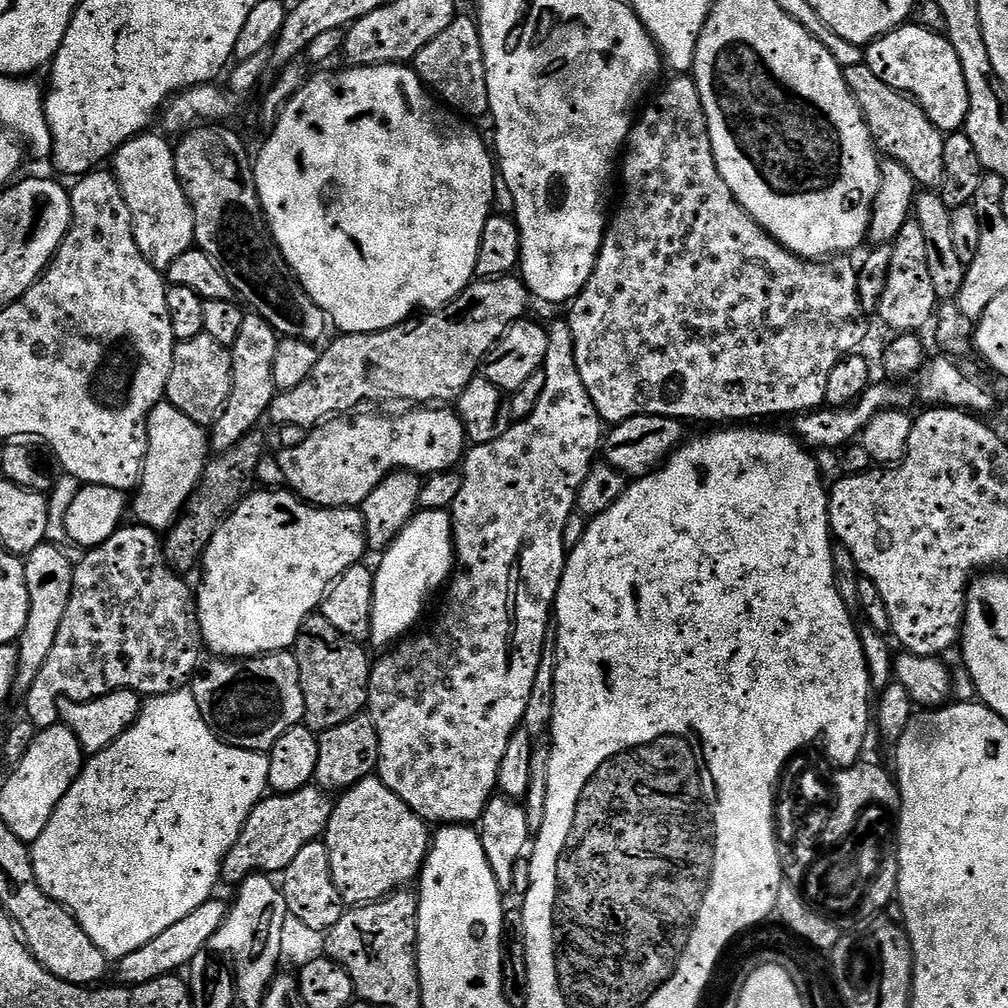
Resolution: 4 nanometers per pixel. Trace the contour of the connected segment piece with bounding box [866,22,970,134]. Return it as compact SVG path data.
M909 22L867 45L866 63L882 82L886 82L886 86L920 104L939 132L947 134L963 129L970 98L962 74L962 62L958 54L954 54L954 46L950 46L947 35Z

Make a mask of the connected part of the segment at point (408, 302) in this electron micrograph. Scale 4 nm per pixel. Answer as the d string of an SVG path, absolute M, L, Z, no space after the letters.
M375 64L369 68L348 66L345 69L345 72L328 72L325 76L313 75L304 83L302 90L298 90L294 98L288 100L288 105L276 119L276 125L267 133L268 141L261 146L260 157L255 157L254 175L267 231L272 233L285 262L292 267L292 273L310 294L312 301L324 311L335 327L336 324L340 327L341 333L381 332L393 328L395 324L405 323L415 308L443 310L473 283L482 226L486 226L486 218L494 212L494 178L498 168L489 145L487 148L483 138L471 132L466 125L457 126L456 136L444 136L440 129L440 116L436 113L437 101L420 81L415 67Z

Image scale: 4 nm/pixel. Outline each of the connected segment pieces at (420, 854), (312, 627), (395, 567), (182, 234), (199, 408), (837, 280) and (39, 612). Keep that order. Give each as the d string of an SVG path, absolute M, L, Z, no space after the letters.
M371 775L333 803L326 843L338 894L342 894L345 905L359 906L382 900L419 877L428 856L430 828L398 794Z
M313 614L306 618L294 645L304 699L303 727L317 734L334 730L334 726L350 722L350 718L367 709L372 664L360 648L363 647L357 641L338 634L324 616Z
M417 511L396 541L384 549L379 560L380 565L374 568L376 581L370 640L384 650L403 640L417 627L415 624L419 622L432 592L439 593L449 583L454 571L451 511Z
M141 134L128 140L111 157L110 168L120 183L122 198L126 198L126 206L132 215L138 250L142 250L150 266L167 270L178 254L186 254L193 247L196 231L192 203L178 182L173 145L168 145L163 135L152 135Z
M202 335L177 343L174 362L170 366L166 400L178 406L186 418L194 418L194 422L205 426L215 424L228 404L231 385L232 353L229 348L222 346L222 342L214 342L214 338Z
M680 74L680 75L677 75L677 76L676 76L676 77L675 77L675 78L672 78L672 79L676 79L676 80L672 80L672 81L670 81L670 82L669 82L669 84L668 84L668 85L666 85L666 86L665 86L665 88L664 88L664 89L662 89L662 90L661 90L661 92L660 92L660 93L658 93L658 94L657 94L657 96L656 96L656 97L654 97L654 98L653 98L653 100L652 100L652 105L650 105L650 106L649 106L649 108L648 108L648 109L646 109L646 110L645 110L645 112L644 112L644 113L642 113L642 114L641 114L641 116L638 116L638 119L637 119L637 120L636 120L636 121L635 121L635 123L633 123L633 125L632 125L632 131L631 131L631 132L629 132L629 133L628 133L628 139L627 139L627 141L626 141L626 151L625 151L625 152L624 152L624 153L623 153L623 156L622 156L622 164L623 164L623 160L624 160L624 197L622 197L622 198L621 198L621 200L620 200L620 205L618 205L618 206L617 206L617 208L616 208L616 213L614 213L614 214L613 214L613 216L612 216L612 213L611 213L611 216L610 216L610 219L609 219L609 220L608 220L608 221L607 221L607 224L606 224L606 227L605 227L605 229L604 229L604 241L603 241L603 242L602 242L602 246L601 246L601 247L600 247L600 253L599 253L599 254L598 254L598 258L597 258L597 259L596 259L596 265L595 265L595 266L594 266L594 270L593 270L593 271L592 271L592 273L591 273L591 274L590 274L590 278L589 278L589 279L588 279L588 281L587 281L587 282L586 282L586 286L585 286L585 287L584 287L584 288L583 288L583 289L582 289L582 290L581 290L581 292L579 292L579 294L578 294L578 295L576 295L576 299L575 299L575 300L573 300L573 301L571 301L571 304L570 304L570 307L569 307L569 308L568 308L568 309L567 309L567 311L568 311L568 310L569 310L569 312L568 312L568 313L566 313L566 319L567 319L567 321L568 321L568 325L569 325L569 326L570 326L570 334L571 334L571 335L572 335L572 337L573 337L573 338L574 338L574 358L575 358L575 359L576 359L576 365L577 365L577 366L578 366L578 374L579 374L579 375L580 375L580 377L581 377L581 378L582 378L582 386L586 386L586 390L587 390L587 391L588 391L588 393L589 393L589 394L590 394L590 398L591 398L591 399L592 399L592 401L593 401L593 402L594 402L594 406L595 406L595 407L596 407L596 409L597 409L597 410L598 410L598 414L599 414L599 415L600 415L600 418L601 418L601 421L603 421L603 423L604 423L604 424L605 424L605 425L608 425L608 426L615 426L615 425L618 425L618 424L621 424L621 423L622 423L622 422L626 422L626 421L627 421L627 420L629 420L629 419L630 419L630 418L634 418L634 417L635 417L635 416L671 416L671 417L672 417L672 419L673 419L673 420L679 420L679 421L681 421L681 422L689 422L689 421L688 421L688 420L720 420L720 421L716 421L716 422L756 422L756 421L759 421L759 420L756 420L756 419L758 419L758 418L759 418L759 416L788 416L788 415L790 415L790 416L789 416L789 417L791 417L791 416L792 416L792 415L793 415L793 414L803 414L803 413L805 413L805 412L810 412L810 411L813 411L813 410L816 410L816 409L819 409L819 408L820 408L820 407L821 407L821 405L823 405L823 404L824 404L824 399L825 399L825 398L826 398L826 381L828 381L828 379L829 379L829 378L830 378L830 370L834 370L834 366L838 366L838 362L839 362L839 361L840 361L840 359L842 359L842 358L843 358L843 357L844 357L844 356L850 356L850 355L853 355L853 353L855 353L855 352L856 352L856 351L857 351L857 349L859 349L859 348L856 348L856 347L858 347L858 346L859 346L859 344L860 344L860 343L862 343L862 342L863 342L863 340L864 340L864 339L866 339L866 338L867 338L867 336L868 336L868 324L867 324L867 322L866 322L866 321L864 321L864 320L867 320L867 319L866 319L866 314L865 314L865 312L864 312L864 311L863 311L863 310L862 310L862 306L861 306L861 305L860 305L860 299L859 299L859 298L858 298L858 278L857 278L857 277L856 277L856 274L857 274L857 271L858 271L858 268L857 268L857 265L856 265L856 264L855 264L855 263L854 263L854 264L853 264L853 265L852 265L852 264L851 264L851 262L850 262L850 261L848 261L848 260L851 260L851 259L848 259L848 258L836 258L836 259L833 259L833 260L832 260L832 261L831 261L831 262L817 262L817 261L814 261L814 260L805 260L805 259L804 259L804 257L802 257L802 256L796 256L796 255L795 255L795 254L793 254L793 252L791 252L791 251L790 251L790 249L788 249L788 248L783 248L783 246L781 246L781 244L779 244L779 242L777 242L777 241L776 241L776 240L775 240L775 238L773 238L773 236L772 236L772 235L770 235L770 234L769 234L769 233L768 233L768 232L767 232L767 231L766 231L766 229L765 229L765 228L764 228L764 227L762 227L762 226L761 226L761 224L760 224L760 223L759 223L759 222L757 222L757 220L756 220L756 219L754 219L754 218L753 218L753 216L751 216L751 214L750 214L750 213L748 213L748 211L746 211L746 210L745 210L745 208L743 208L743 207L742 207L742 206L741 206L741 205L740 205L740 204L739 204L739 203L738 203L738 201L736 201L736 199L735 199L735 198L734 198L734 194L733 194L733 193L732 193L732 191L731 191L731 190L730 190L730 186L726 186L726 182L725 182L725 181L724 181L724 179L723 179L723 178L722 178L722 174L721 174L721 173L720 173L720 171L719 171L719 170L718 170L718 162L717 162L717 161L716 161L716 159L715 159L715 158L714 158L714 150L713 150L713 149L712 149L712 143L711 143L711 142L710 142L710 130L709 130L709 129L708 129L708 119L707 119L707 118L706 118L706 114L705 114L705 113L704 113L704 107L703 107L703 106L702 106L702 98L701 98L701 97L700 97L700 95L699 95L699 94L698 94L698 86L697 86L697 85L696 85L696 81L695 81L695 79L693 79L693 77L692 77L692 76L691 76L691 75L688 75L688 74Z
M47 542L39 544L34 551L23 557L22 563L28 595L28 617L18 641L20 661L16 664L14 688L17 693L26 694L34 678L38 678L38 670L42 670L42 662L50 658L50 646L54 646L54 638L58 638L58 626L62 626L66 606L70 603L74 565L66 558L61 545Z

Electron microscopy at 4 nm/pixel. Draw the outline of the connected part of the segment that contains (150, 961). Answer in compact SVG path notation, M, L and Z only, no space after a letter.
M219 898L202 902L202 906L198 906L198 910L193 910L191 914L186 914L186 918L174 922L174 926L162 930L162 934L158 934L158 938L146 942L146 946L138 946L138 950L134 950L134 954L119 957L114 964L114 972L116 968L115 983L120 986L135 986L156 980L159 976L179 973L181 971L179 968L187 969L191 965L192 959L198 954L198 950L202 950L206 946L206 942L210 942L210 938L214 938L214 934L218 934L218 926L222 926L222 922L228 916L228 910L229 905L223 904Z

